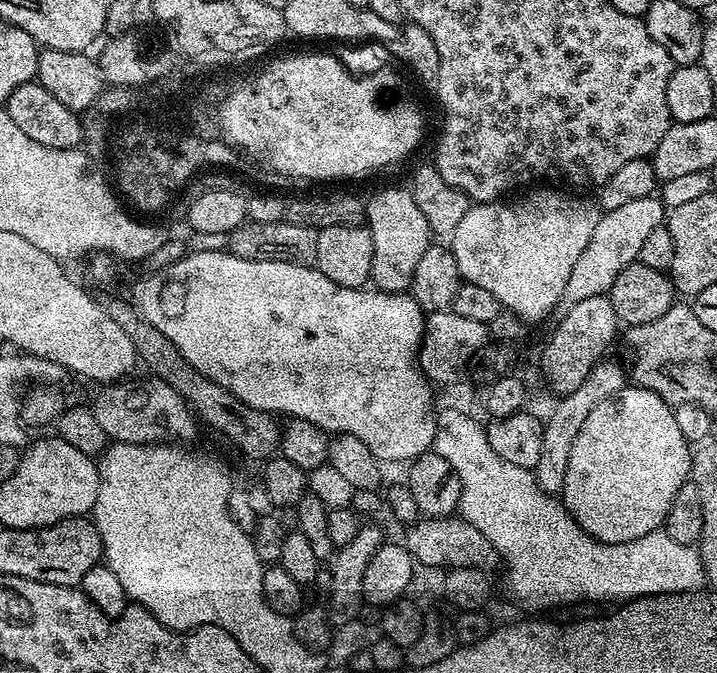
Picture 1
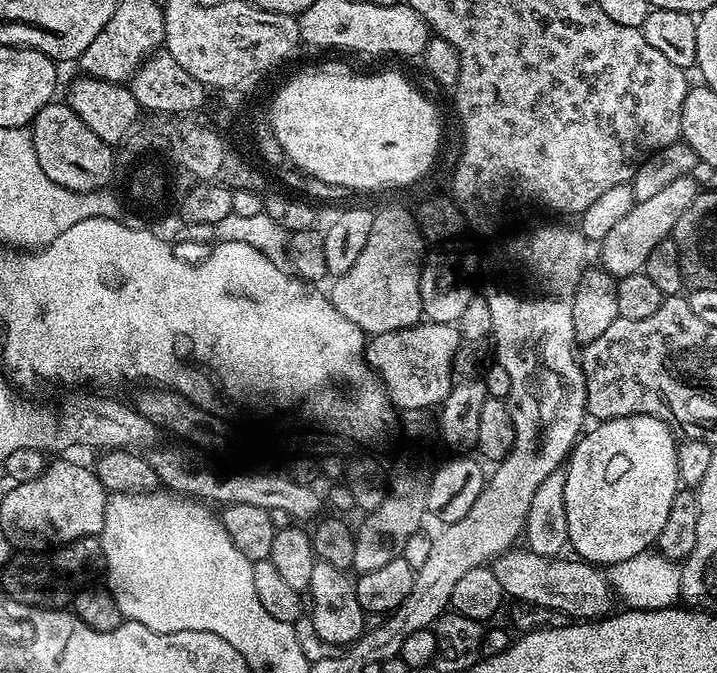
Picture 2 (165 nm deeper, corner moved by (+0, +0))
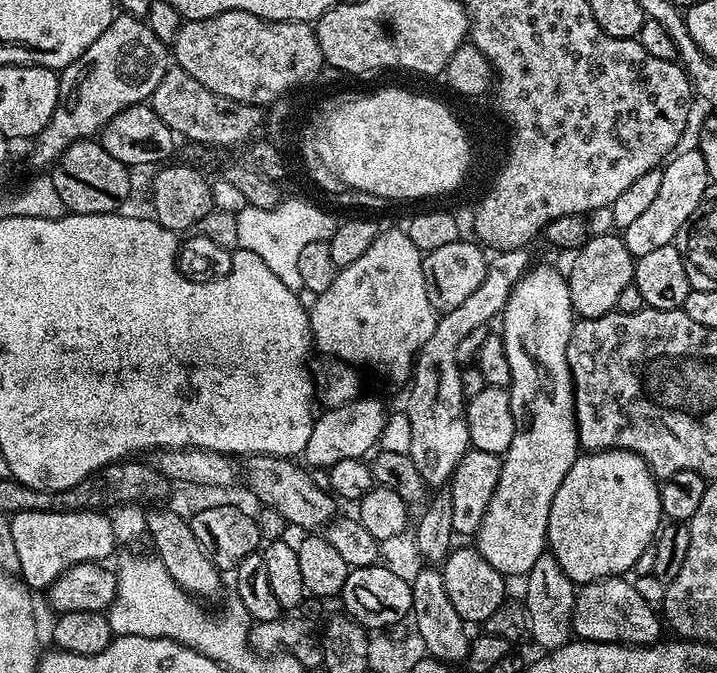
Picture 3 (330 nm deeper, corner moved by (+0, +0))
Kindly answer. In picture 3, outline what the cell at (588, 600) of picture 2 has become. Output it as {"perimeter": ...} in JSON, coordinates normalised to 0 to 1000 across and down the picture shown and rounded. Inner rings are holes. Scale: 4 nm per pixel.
{"perimeter":[[[847,856],[844,862],[830,862],[813,869],[803,881],[796,938],[809,951],[845,954],[849,960],[912,957],[922,949],[921,927],[923,933],[916,905],[904,897],[886,866],[870,856]]]}

